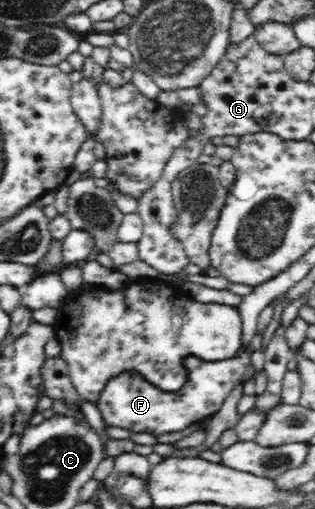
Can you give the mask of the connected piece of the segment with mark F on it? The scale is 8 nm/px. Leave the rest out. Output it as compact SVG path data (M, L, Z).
M247 351L235 358L217 362L203 362L196 357L189 357L184 361L184 367L189 373L189 379L180 390L172 393L162 391L134 371L108 380L96 404L105 424L154 436L180 432L190 424L212 418L221 409L234 386L244 385L256 376L251 365L251 354Z

